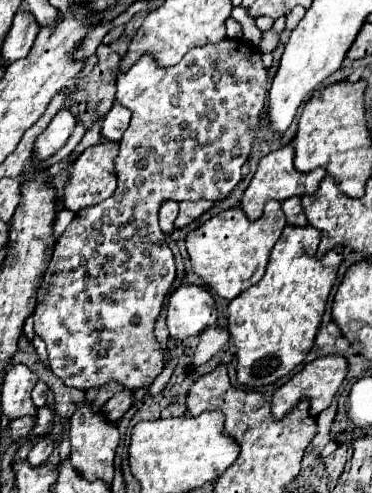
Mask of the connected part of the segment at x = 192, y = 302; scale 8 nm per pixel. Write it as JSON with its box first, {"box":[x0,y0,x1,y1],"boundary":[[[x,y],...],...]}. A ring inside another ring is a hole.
{"box":[167,282,217,342],"boundary":[[[185,282],[171,298],[167,326],[173,340],[183,342],[217,322],[215,298],[199,284]]]}

